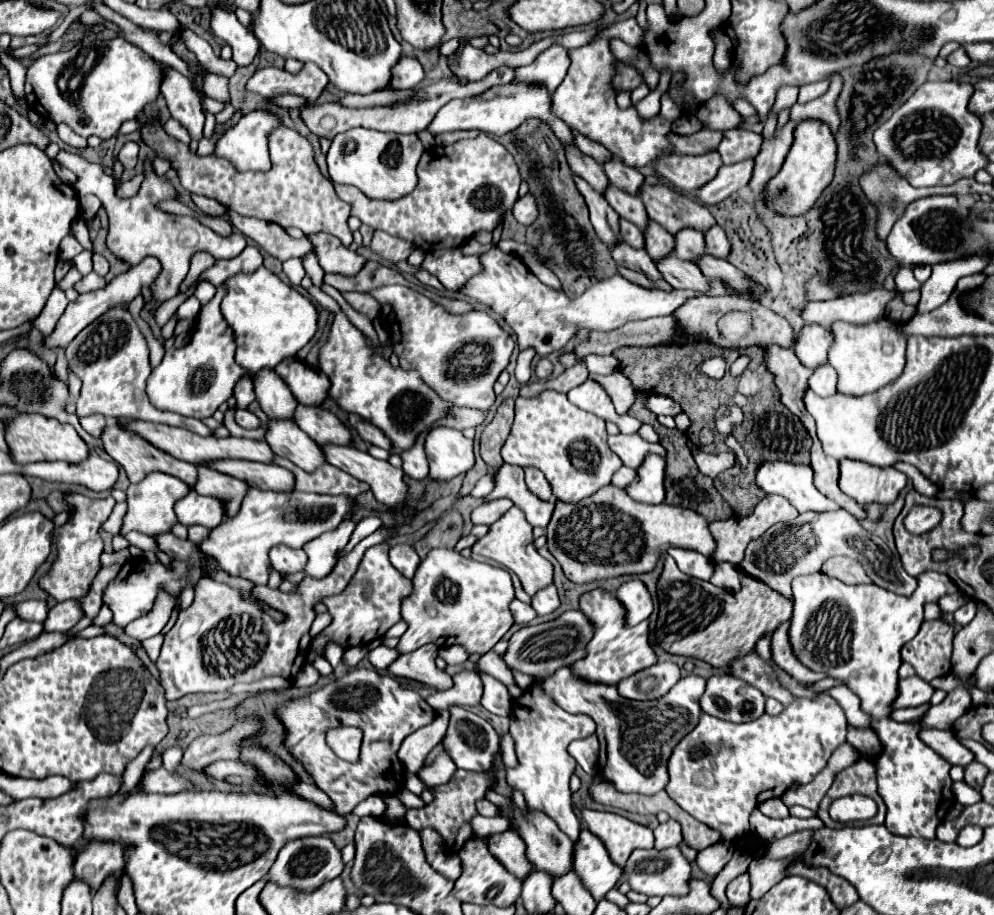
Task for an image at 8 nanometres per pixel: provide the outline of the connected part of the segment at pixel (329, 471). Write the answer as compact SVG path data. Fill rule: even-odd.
M276 456L274 464L284 466L288 470L292 470L296 474L296 490L300 492L316 492L316 494L346 494L356 498L362 492L368 492L368 484L356 480L354 476L348 476L346 472L324 464L322 468L318 468L314 474L302 472L300 468L296 468L296 464L292 464L286 458Z

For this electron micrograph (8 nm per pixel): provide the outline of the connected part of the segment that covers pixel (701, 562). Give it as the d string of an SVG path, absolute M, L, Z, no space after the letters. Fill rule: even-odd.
M672 548L672 550L668 550L668 554L676 560L678 568L684 574L690 574L700 580L710 580L715 564L706 556L692 552L692 550L680 550L680 548Z

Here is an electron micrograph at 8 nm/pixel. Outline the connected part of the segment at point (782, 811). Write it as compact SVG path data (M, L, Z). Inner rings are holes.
M772 798L758 805L758 809L770 818L784 818L788 816L788 807L780 798Z

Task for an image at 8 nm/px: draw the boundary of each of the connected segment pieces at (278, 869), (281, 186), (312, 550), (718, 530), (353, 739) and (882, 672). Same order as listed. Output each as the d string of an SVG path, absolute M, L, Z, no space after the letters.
M310 836L310 838L298 838L298 840L288 842L280 850L274 866L270 868L268 878L276 880L276 884L280 884L282 888L288 886L300 892L314 892L326 880L334 880L336 876L340 876L342 870L344 870L344 862L334 842L326 836Z
M140 112L138 118L142 120L144 142L150 144L158 156L162 154L172 160L172 166L178 168L180 182L188 192L216 198L218 202L226 204L230 210L242 216L274 222L282 228L296 226L306 236L316 232L328 232L340 238L340 242L346 246L352 242L352 232L346 224L350 216L350 208L336 196L332 182L318 170L314 162L310 142L304 136L300 136L296 130L280 126L270 134L270 160L272 160L270 172L238 174L228 160L220 160L216 156L200 158L192 154L186 144L166 136L162 126L150 124L150 116L146 116L144 112Z
M346 520L334 532L322 534L316 540L304 544L304 552L308 556L308 564L304 572L314 578L324 578L326 574L330 574L330 570L336 564L338 550L342 550L348 544L354 526L356 526L354 520Z
M766 496L758 506L756 510L746 516L746 518L738 518L738 516L732 516L728 520L722 520L722 522L712 522L710 524L710 532L718 544L716 548L716 554L714 554L714 560L720 562L720 560L728 560L732 564L740 564L740 560L744 558L744 550L748 546L748 542L756 540L758 536L762 536L770 526L778 524L778 522L790 522L798 516L796 508L792 508L792 504L780 496Z
M332 728L326 732L326 742L338 758L346 762L360 760L360 744L362 744L360 728Z
M822 572L796 576L792 580L794 610L788 628L788 640L794 656L814 672L826 672L830 678L844 682L858 698L864 714L870 716L872 730L878 734L882 752L872 760L876 766L878 794L888 812L884 826L898 836L934 838L938 824L946 818L954 804L950 768L938 752L928 748L920 736L920 728L952 728L952 722L966 712L970 694L952 690L944 702L930 708L916 724L892 720L892 700L898 692L900 648L912 640L922 624L922 608L926 602L938 602L944 594L956 592L958 586L940 572L924 572L918 576L918 587L912 596L892 594L876 584L844 584Z

